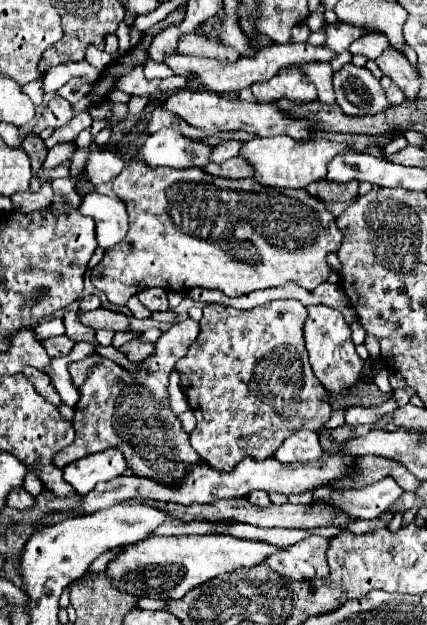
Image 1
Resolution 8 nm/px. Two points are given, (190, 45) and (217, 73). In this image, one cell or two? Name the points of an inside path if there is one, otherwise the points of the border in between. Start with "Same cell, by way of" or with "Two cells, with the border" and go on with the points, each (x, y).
Two cells, with the border (176, 53), (182, 55), (203, 57), (204, 59), (220, 60), (224, 61), (224, 63), (236, 62), (240, 57)

